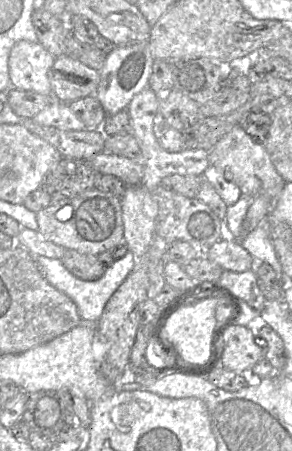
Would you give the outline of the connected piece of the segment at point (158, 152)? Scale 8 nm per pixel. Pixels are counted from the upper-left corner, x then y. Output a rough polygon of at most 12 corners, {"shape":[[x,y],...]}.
{"shape":[[149,87],[127,108],[153,193],[173,174],[202,176],[209,151],[171,153],[158,141],[159,97]]}

